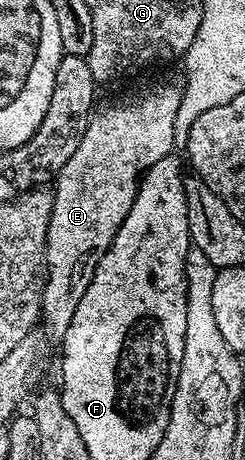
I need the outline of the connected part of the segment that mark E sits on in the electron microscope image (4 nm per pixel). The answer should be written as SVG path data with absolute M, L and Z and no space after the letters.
M182 85L155 86L144 94L135 94L132 98L125 99L124 102L111 102L104 110L96 109L85 128L84 139L81 144L77 144L77 152L70 156L57 173L57 181L53 186L53 212L49 216L45 248L47 272L43 278L41 296L41 330L43 326L42 333L47 333L55 344L62 343L69 328L69 320L73 320L73 312L77 312L77 304L81 304L81 296L85 296L85 288L89 288L93 280L99 258L111 247L125 216L129 216L129 208L133 208L133 200L139 191L139 179L149 167L157 164L157 160L176 149L173 120L175 113L181 108L182 99Z

